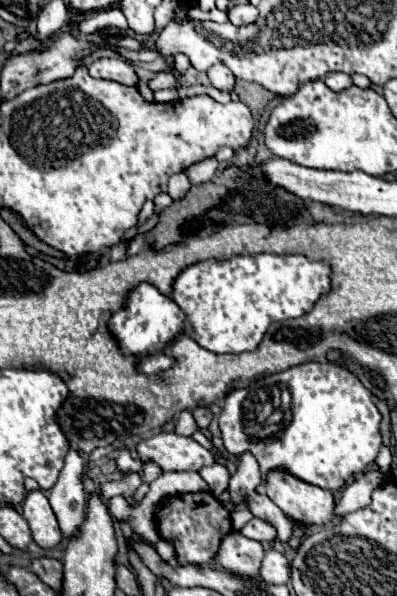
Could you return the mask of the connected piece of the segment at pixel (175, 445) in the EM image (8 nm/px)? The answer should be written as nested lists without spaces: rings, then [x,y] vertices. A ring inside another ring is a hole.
[[[158,433],[136,445],[140,461],[154,461],[160,469],[202,469],[214,463],[208,449],[198,445],[192,437],[182,437],[178,433]]]

